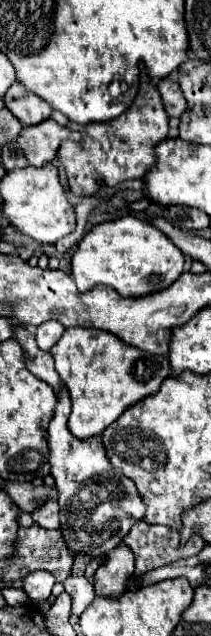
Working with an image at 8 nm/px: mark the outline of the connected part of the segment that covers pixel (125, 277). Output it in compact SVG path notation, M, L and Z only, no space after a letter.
M124 216L114 222L96 224L78 242L72 256L72 276L80 292L90 290L94 284L114 288L122 298L148 296L152 290L172 286L184 268L184 254L170 242L170 238L156 226Z

